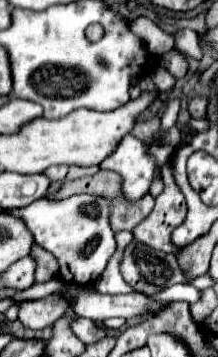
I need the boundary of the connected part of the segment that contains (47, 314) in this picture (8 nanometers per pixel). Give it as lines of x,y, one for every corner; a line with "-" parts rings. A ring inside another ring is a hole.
52,294
42,300
24,300
20,302
20,322
32,330
48,328
58,320
58,316
62,316
66,306
68,302
62,294

